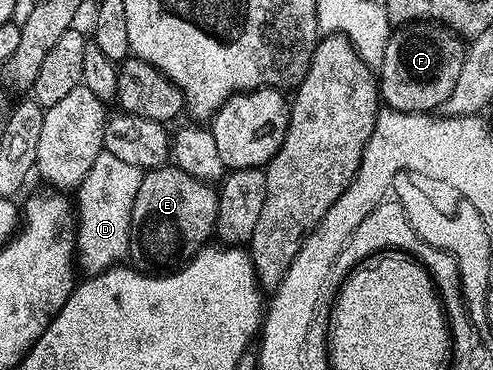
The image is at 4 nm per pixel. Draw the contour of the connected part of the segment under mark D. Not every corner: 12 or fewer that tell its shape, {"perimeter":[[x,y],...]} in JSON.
{"perimeter":[[104,150],[77,188],[84,276],[128,258],[144,172]]}

